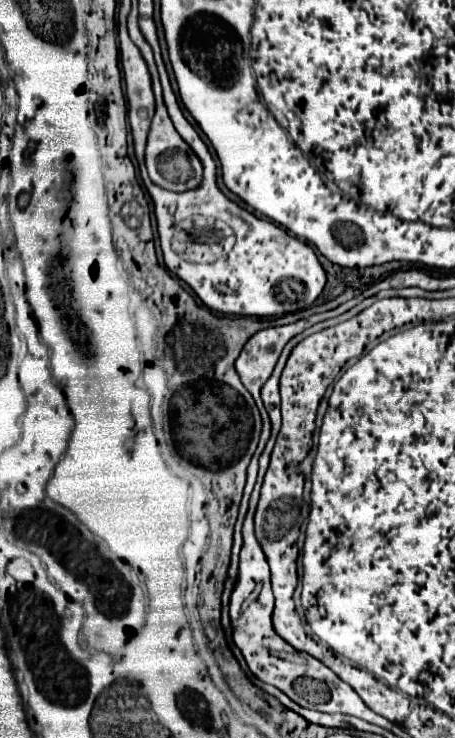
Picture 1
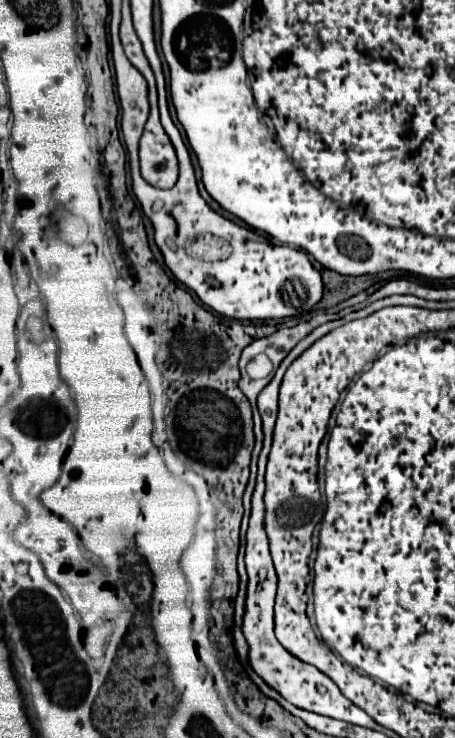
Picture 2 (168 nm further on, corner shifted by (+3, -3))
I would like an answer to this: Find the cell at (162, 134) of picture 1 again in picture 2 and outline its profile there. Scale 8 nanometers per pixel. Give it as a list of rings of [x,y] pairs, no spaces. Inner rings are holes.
[[[150,81],[150,117],[140,139],[140,167],[142,177],[158,187],[172,189],[178,183],[178,157],[174,145],[170,143],[158,115],[158,97],[156,87]]]

